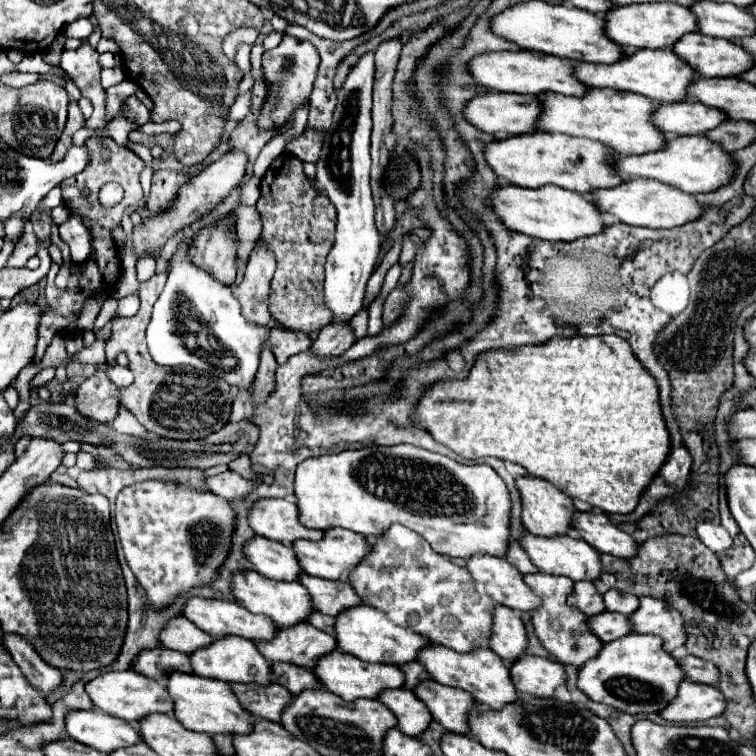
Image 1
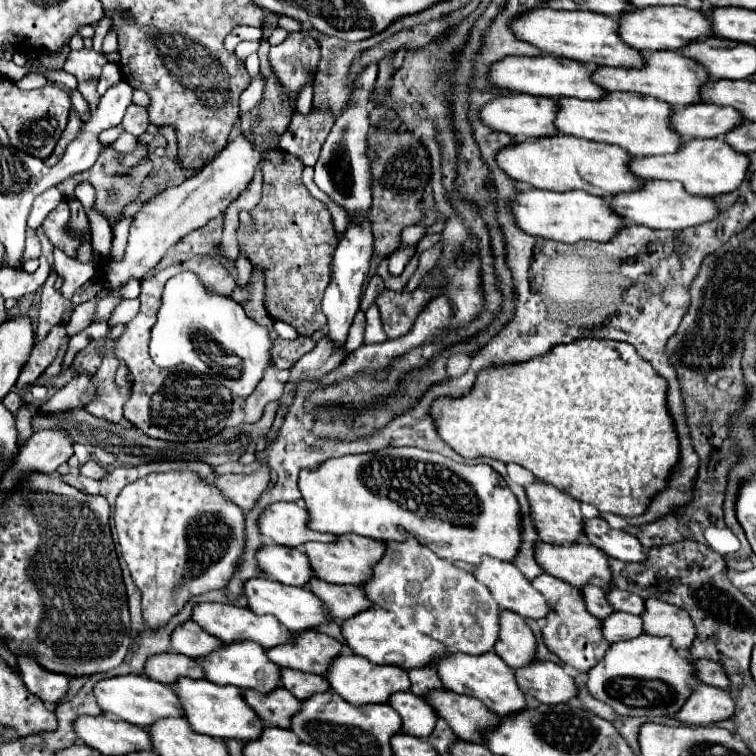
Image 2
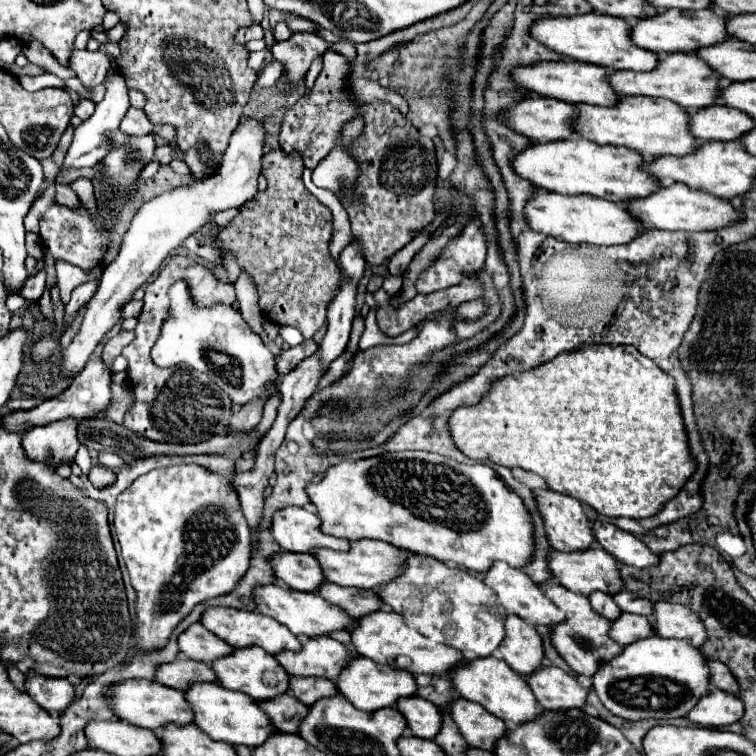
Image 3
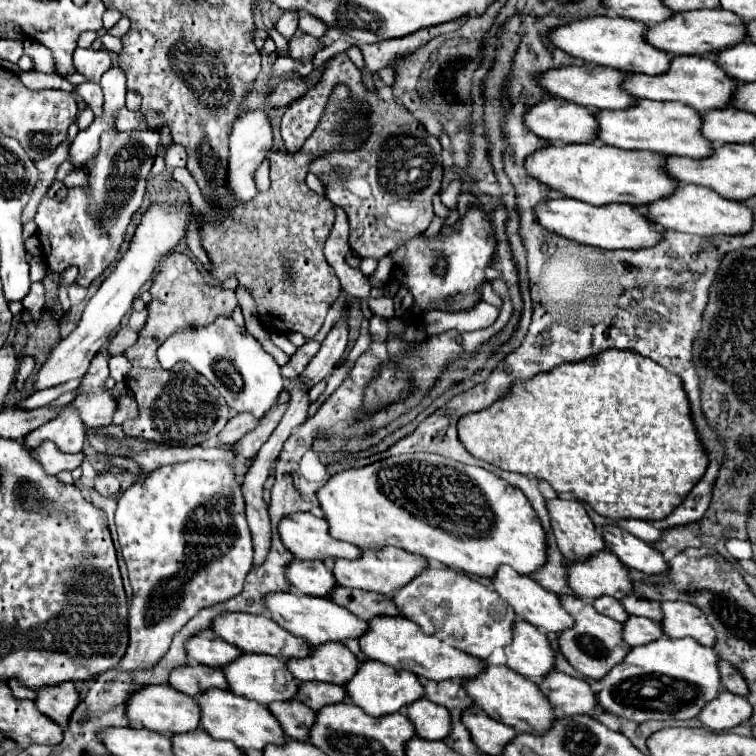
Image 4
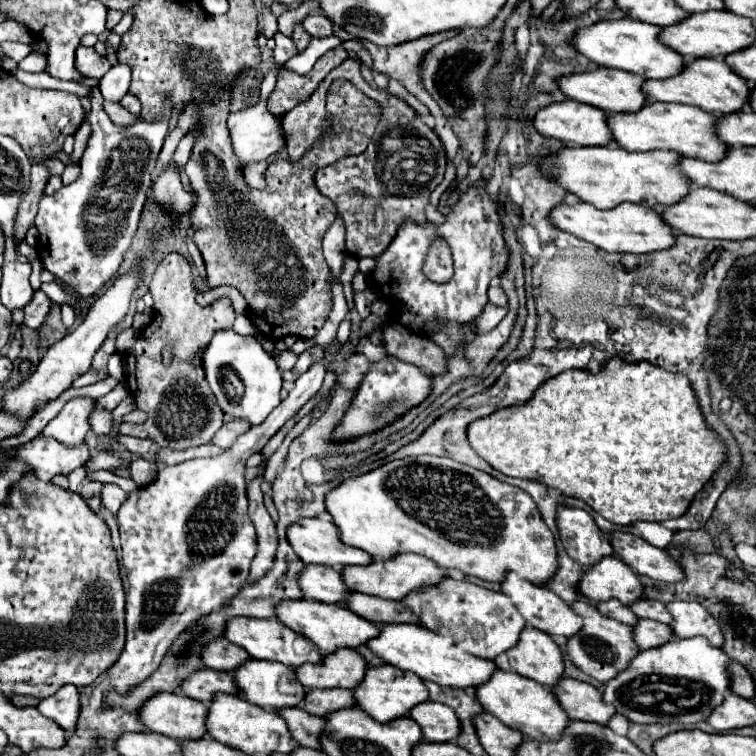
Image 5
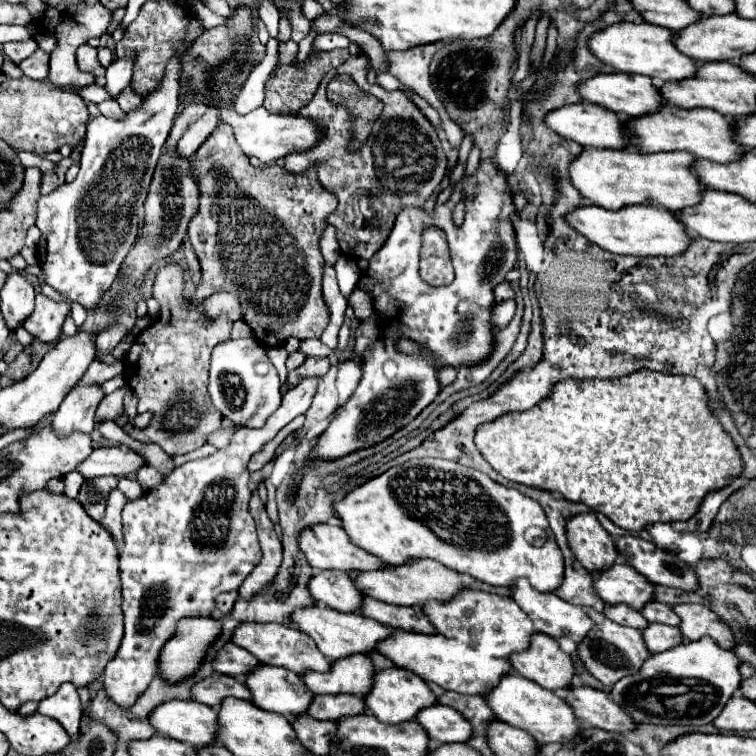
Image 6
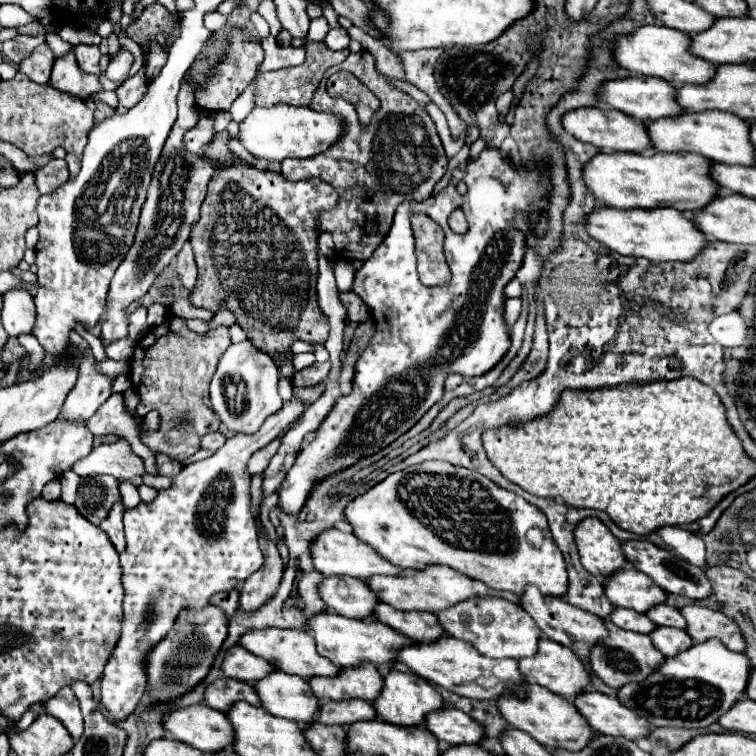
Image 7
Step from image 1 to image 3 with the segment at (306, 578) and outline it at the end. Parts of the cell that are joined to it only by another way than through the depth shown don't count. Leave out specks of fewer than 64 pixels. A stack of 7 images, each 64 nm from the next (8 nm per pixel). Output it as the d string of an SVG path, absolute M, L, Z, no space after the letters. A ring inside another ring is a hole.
M324 582L318 588L318 594L326 602L330 602L330 604L338 606L340 610L344 610L354 620L382 608L382 602L376 596L376 592L364 590L364 588L344 588L344 586L338 586L338 584Z

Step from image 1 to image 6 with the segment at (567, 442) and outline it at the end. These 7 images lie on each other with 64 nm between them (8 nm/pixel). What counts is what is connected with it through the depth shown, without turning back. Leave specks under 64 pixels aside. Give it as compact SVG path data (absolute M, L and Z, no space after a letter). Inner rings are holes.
M648 368L608 380L566 378L532 410L508 412L476 428L474 444L484 460L512 482L558 492L566 500L584 502L608 516L616 526L638 532L654 522L688 520L704 494L726 486L740 474L740 454L710 414L704 386L692 376L654 372ZM576 514L566 520L566 538L576 560L590 572L612 566L618 550L594 514Z

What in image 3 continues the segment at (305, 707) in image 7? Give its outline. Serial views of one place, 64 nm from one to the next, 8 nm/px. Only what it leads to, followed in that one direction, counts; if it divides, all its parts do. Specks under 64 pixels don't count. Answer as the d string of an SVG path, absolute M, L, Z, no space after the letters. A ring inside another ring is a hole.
M260 646L234 648L232 654L216 658L210 668L214 670L220 686L224 686L228 690L246 692L254 700L270 700L288 690L288 672L284 672L284 668L280 668L280 664L274 660L274 656L264 652Z

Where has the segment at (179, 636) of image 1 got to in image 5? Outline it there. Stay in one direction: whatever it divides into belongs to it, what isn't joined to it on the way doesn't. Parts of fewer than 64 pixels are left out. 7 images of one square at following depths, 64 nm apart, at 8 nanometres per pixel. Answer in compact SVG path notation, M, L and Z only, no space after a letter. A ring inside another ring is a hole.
M224 636L218 640L212 640L200 648L200 660L204 666L214 670L230 672L242 664L242 660L248 660L248 652L244 648L228 642Z

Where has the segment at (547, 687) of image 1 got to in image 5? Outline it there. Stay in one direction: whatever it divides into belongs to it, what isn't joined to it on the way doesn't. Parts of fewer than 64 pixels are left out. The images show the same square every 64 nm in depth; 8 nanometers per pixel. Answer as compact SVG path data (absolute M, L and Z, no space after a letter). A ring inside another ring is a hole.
M560 678L550 690L570 720L588 720L596 724L606 724L610 716L616 712L600 700L602 694L592 684L574 678Z

